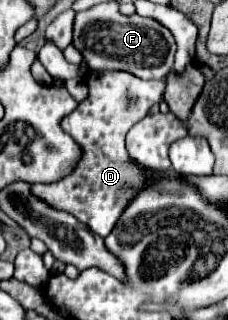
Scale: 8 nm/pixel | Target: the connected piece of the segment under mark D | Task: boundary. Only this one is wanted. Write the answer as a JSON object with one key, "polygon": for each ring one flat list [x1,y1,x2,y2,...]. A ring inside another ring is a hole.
{"polygon":[[87,68,85,84,89,88,87,98,77,104,77,110,61,120,61,128,81,146,81,160,61,180,51,184,33,184,31,190,51,206,71,212,79,222,105,238,117,224,117,218,125,212,125,206,129,206,145,186,153,184,153,170,141,166,129,156,125,136,137,120,145,118,149,110,163,100,165,82,141,80,125,70,105,72]]}

